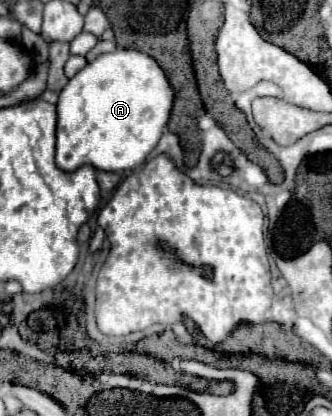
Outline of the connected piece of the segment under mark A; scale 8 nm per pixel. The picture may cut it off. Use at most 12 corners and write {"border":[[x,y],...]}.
{"border":[[99,54],[59,94],[57,166],[141,166],[173,88],[151,56]]}

